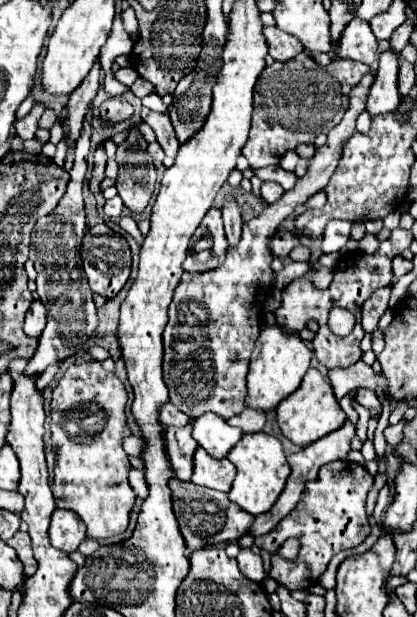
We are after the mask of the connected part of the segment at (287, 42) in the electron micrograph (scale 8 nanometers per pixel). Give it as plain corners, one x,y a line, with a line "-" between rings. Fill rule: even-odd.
264,27
264,37
266,37
266,43
268,43
270,55
280,63
290,61
298,53
304,51
304,45
298,41
298,37
284,33
278,27

